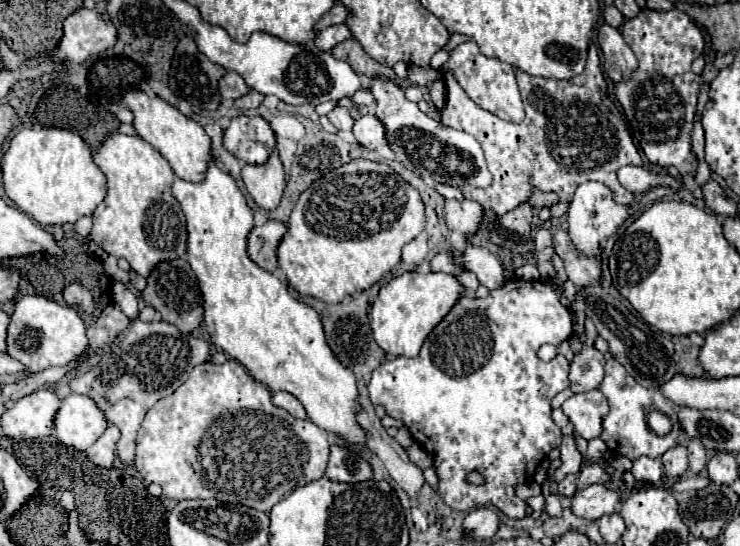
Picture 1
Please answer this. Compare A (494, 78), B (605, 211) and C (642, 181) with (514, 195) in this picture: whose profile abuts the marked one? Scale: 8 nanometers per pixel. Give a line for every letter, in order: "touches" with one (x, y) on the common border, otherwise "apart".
A: touches (503, 118)
B: touches (602, 184)
C: touches (620, 182)

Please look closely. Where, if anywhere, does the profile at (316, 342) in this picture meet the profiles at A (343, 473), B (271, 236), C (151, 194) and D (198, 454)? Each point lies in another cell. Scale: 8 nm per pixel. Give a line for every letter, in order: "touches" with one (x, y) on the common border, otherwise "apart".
A: touches (346, 444)
B: touches (252, 259)
C: touches (184, 216)
D: touches (250, 373)

